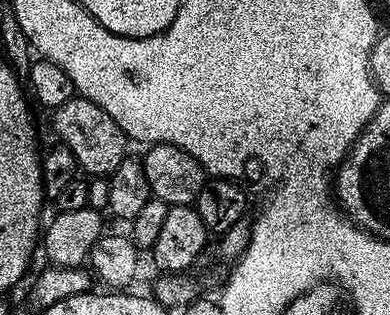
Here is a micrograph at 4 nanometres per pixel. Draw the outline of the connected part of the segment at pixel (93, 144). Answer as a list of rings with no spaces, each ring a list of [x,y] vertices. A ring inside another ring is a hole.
[[[74,96],[66,100],[66,104],[51,111],[50,118],[57,136],[60,137],[57,139],[63,146],[70,148],[70,152],[74,152],[77,167],[85,175],[110,176],[129,153],[130,139],[122,132],[122,128],[118,128],[118,124],[114,124],[113,118],[102,112],[98,104],[90,104],[90,100]]]

